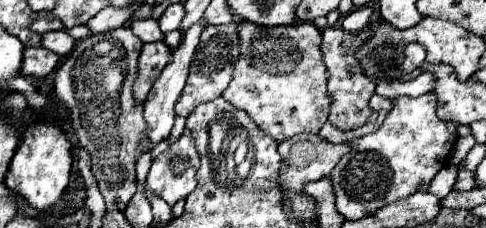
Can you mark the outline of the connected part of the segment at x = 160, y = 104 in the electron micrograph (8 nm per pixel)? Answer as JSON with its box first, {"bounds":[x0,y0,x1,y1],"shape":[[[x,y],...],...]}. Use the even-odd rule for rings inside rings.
{"bounds":[144,24,202,150],"shape":[[[194,24],[182,44],[178,46],[178,50],[174,50],[174,62],[170,66],[166,66],[166,70],[162,70],[162,74],[158,76],[158,80],[154,82],[146,102],[144,102],[144,120],[146,120],[146,138],[148,138],[148,148],[146,150],[152,150],[158,142],[162,142],[164,138],[168,138],[170,130],[172,130],[172,124],[174,124],[174,104],[178,100],[178,96],[182,94],[184,86],[186,86],[186,78],[188,78],[188,68],[190,68],[190,60],[192,60],[192,54],[200,42],[200,32],[202,32],[202,26],[200,24]]]}

